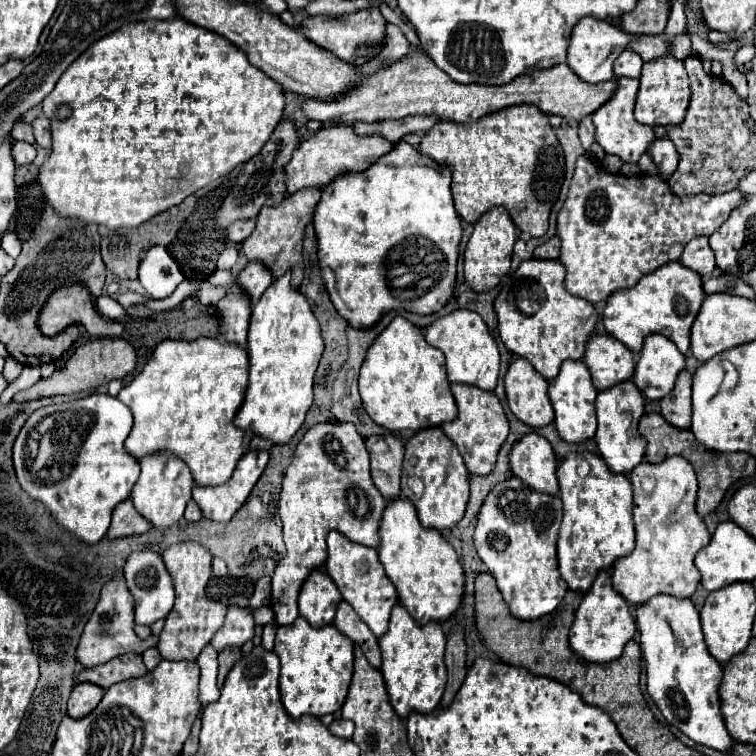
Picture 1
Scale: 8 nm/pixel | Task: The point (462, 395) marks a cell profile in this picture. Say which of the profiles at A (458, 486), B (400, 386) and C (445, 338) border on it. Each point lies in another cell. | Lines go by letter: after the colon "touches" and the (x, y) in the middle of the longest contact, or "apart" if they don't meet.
A: touches (457, 449)
B: touches (456, 406)
C: touches (474, 386)

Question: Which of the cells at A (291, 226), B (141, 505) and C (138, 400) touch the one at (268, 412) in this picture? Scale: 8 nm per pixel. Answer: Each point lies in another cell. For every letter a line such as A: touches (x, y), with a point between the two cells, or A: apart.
A: touches (290, 279)
B: apart
C: touches (244, 396)

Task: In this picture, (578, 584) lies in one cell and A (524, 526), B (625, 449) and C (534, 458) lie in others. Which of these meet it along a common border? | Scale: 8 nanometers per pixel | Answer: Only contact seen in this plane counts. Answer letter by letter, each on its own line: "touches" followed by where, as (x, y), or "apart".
A: touches (556, 543)
B: touches (609, 468)
C: touches (557, 478)

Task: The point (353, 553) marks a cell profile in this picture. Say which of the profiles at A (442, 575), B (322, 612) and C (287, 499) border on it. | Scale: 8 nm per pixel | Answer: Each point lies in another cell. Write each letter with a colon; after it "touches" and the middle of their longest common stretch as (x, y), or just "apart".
A: touches (387, 576)
B: touches (334, 582)
C: touches (346, 538)

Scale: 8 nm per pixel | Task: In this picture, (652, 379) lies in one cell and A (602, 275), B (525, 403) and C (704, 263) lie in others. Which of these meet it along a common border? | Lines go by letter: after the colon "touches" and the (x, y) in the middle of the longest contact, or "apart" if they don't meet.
A: apart
B: apart
C: apart

